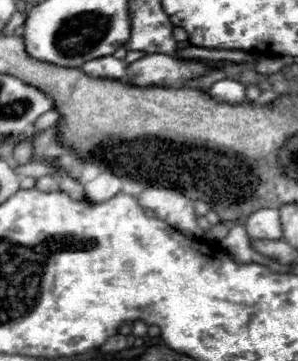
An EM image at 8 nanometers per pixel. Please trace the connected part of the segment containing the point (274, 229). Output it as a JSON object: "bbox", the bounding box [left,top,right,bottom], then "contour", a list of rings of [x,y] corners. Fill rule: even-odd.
{"bbox":[246,209,280,239],"contour":[[[258,209],[246,219],[246,231],[250,239],[280,239],[280,215],[278,209]]]}

